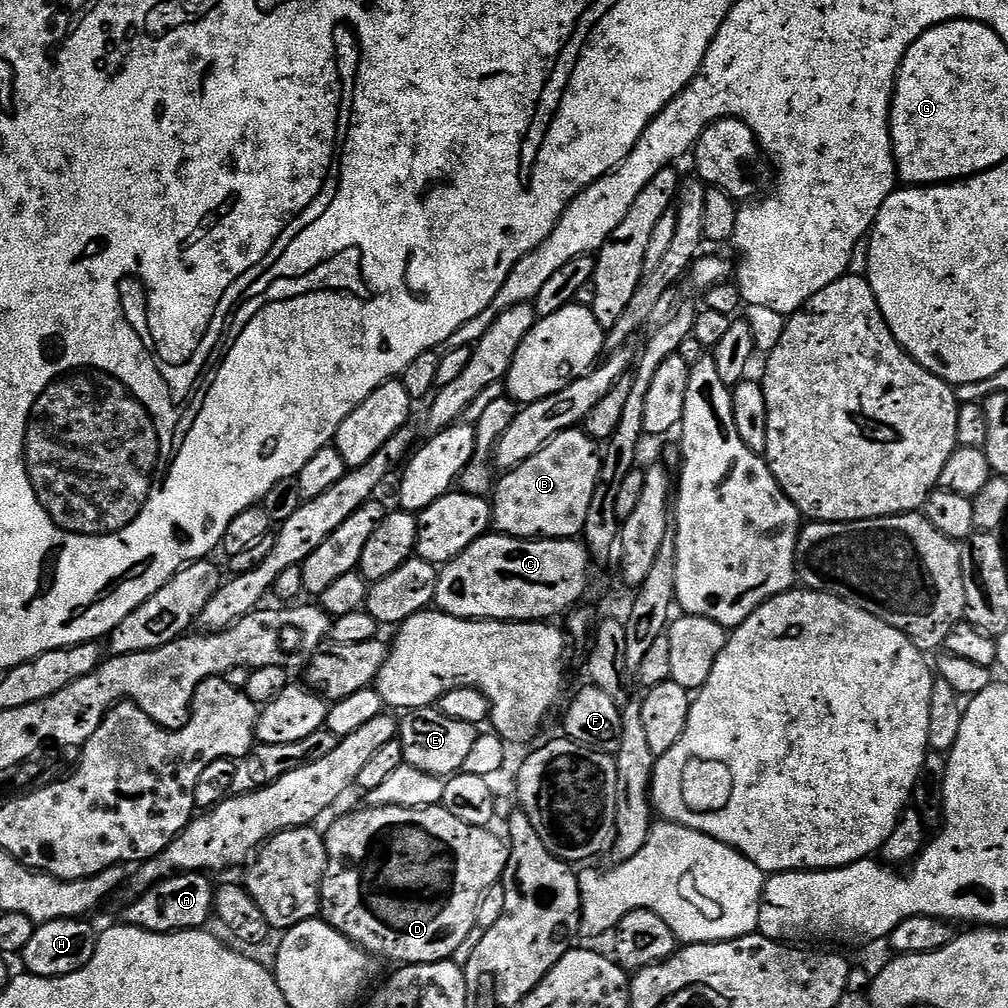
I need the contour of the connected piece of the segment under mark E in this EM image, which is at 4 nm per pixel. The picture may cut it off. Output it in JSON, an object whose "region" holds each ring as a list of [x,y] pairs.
{"region":[[[436,706],[413,708],[405,711],[398,720],[398,739],[404,763],[441,778],[454,776],[463,769],[477,735],[477,725],[458,722],[458,718],[446,718]]]}

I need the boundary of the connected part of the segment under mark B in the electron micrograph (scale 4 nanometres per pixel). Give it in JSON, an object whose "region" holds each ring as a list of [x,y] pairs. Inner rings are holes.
{"region":[[[579,427],[559,432],[538,454],[526,458],[518,466],[507,469],[504,476],[495,481],[491,493],[492,528],[501,536],[513,536],[519,540],[570,540],[579,537],[586,526],[586,514],[590,510],[590,498],[594,498],[594,486],[600,473],[601,453],[597,441],[588,437]]]}

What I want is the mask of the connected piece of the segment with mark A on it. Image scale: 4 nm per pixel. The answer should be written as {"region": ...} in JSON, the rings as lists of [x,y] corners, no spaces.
{"region":[[[177,872],[160,881],[154,888],[135,897],[132,905],[124,912],[123,923],[133,928],[143,928],[146,932],[186,932],[200,930],[214,916],[212,903],[216,888],[204,872]]]}

